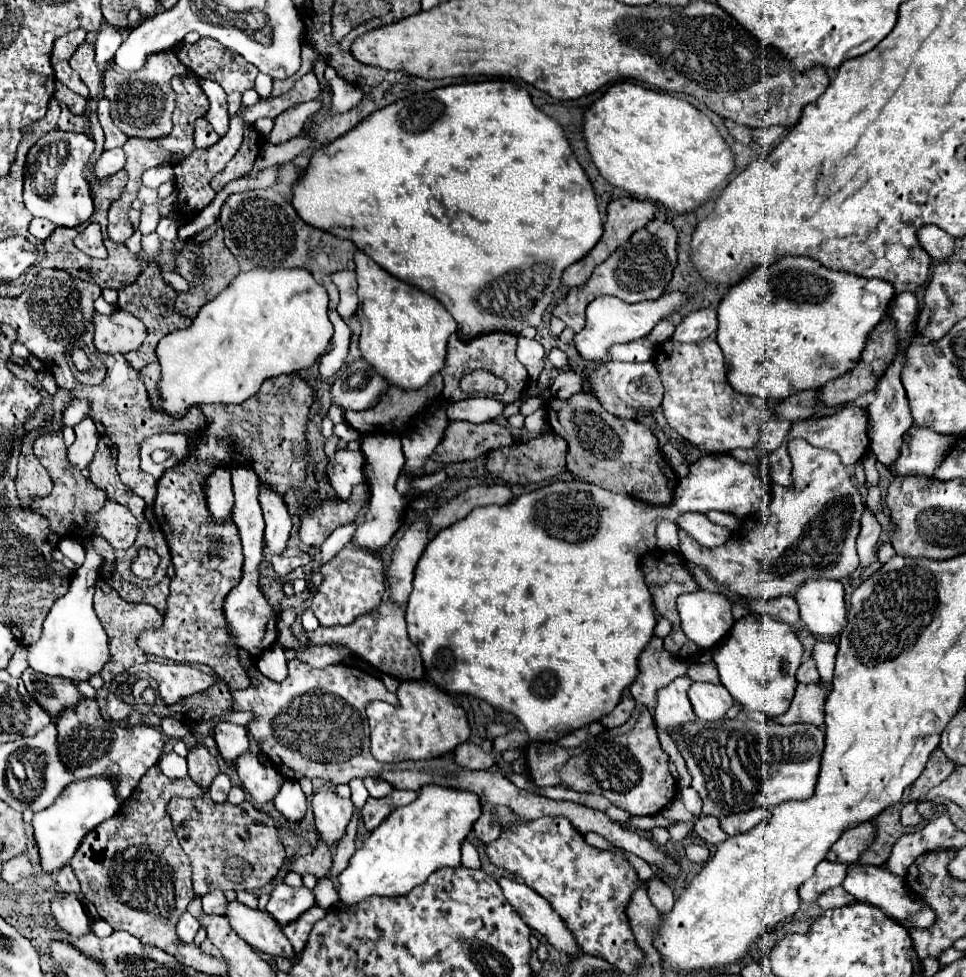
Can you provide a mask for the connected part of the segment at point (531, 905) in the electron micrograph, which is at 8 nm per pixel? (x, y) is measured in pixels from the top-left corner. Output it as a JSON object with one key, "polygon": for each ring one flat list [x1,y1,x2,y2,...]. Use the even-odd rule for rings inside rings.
{"polygon":[[499,878,497,884,501,886,509,904,521,914,521,918,533,930,543,934,551,946,567,952,569,956,581,954,577,942,573,940,573,934,567,930,561,916,549,906,549,902,545,902,545,898,541,898,529,886,515,882,511,878]]}

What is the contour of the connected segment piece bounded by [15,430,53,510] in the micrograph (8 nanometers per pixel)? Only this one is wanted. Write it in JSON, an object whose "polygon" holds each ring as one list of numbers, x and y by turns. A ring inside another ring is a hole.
{"polygon":[[39,430,27,432,21,446,21,458,19,458,19,472,15,478,17,496,23,510,29,510,29,500,43,498,53,490,51,478,47,470,39,464,39,460,33,454,33,440,39,436]]}

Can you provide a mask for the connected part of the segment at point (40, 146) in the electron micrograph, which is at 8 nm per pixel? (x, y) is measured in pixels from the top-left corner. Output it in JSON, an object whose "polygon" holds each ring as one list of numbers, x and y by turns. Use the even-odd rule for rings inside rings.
{"polygon":[[51,130,27,154,23,202,33,216,51,220,57,226,77,228,93,214,91,184,87,180,87,162,95,142,87,134]]}

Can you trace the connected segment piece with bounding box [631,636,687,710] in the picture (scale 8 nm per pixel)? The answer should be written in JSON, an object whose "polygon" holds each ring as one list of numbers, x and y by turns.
{"polygon":[[653,636,643,654,639,656,639,678,631,684,631,694,637,704,649,710,657,705,655,694,661,686,667,686,677,676,687,672,687,662,675,658,663,648,663,640]]}

